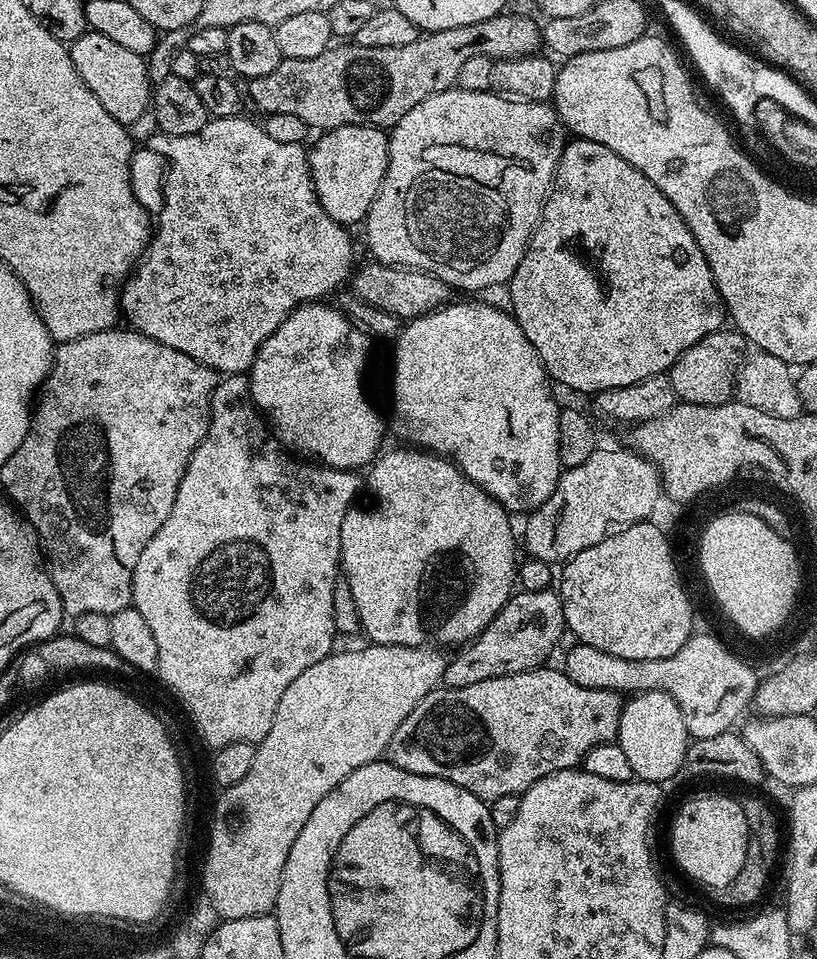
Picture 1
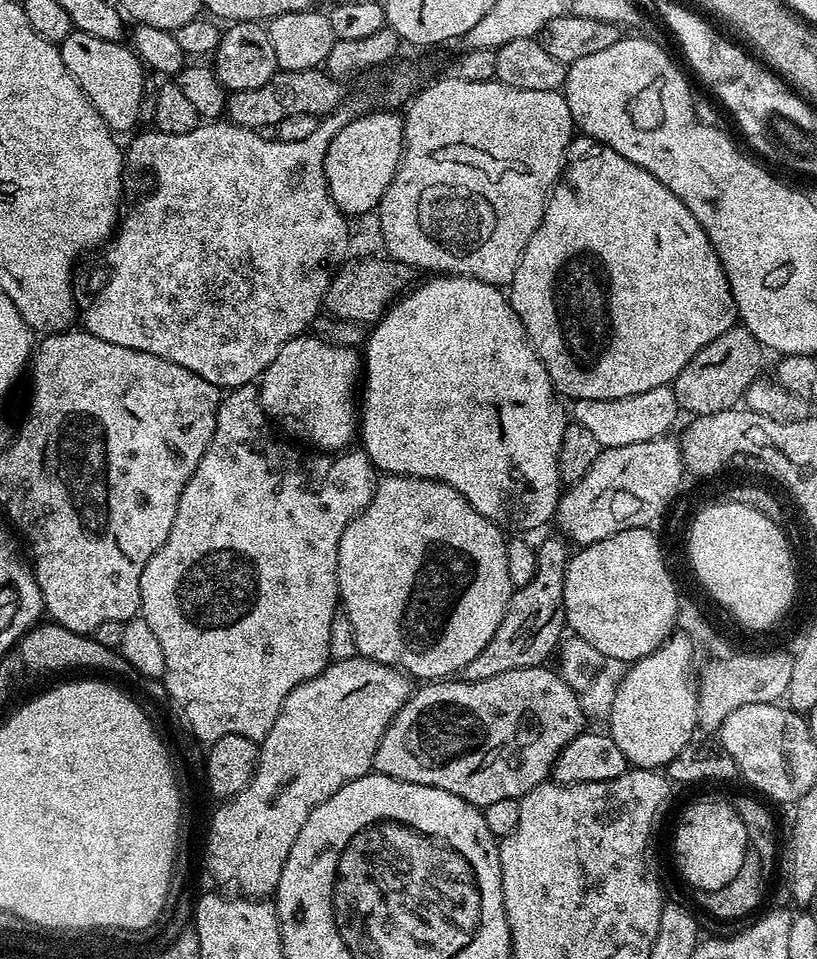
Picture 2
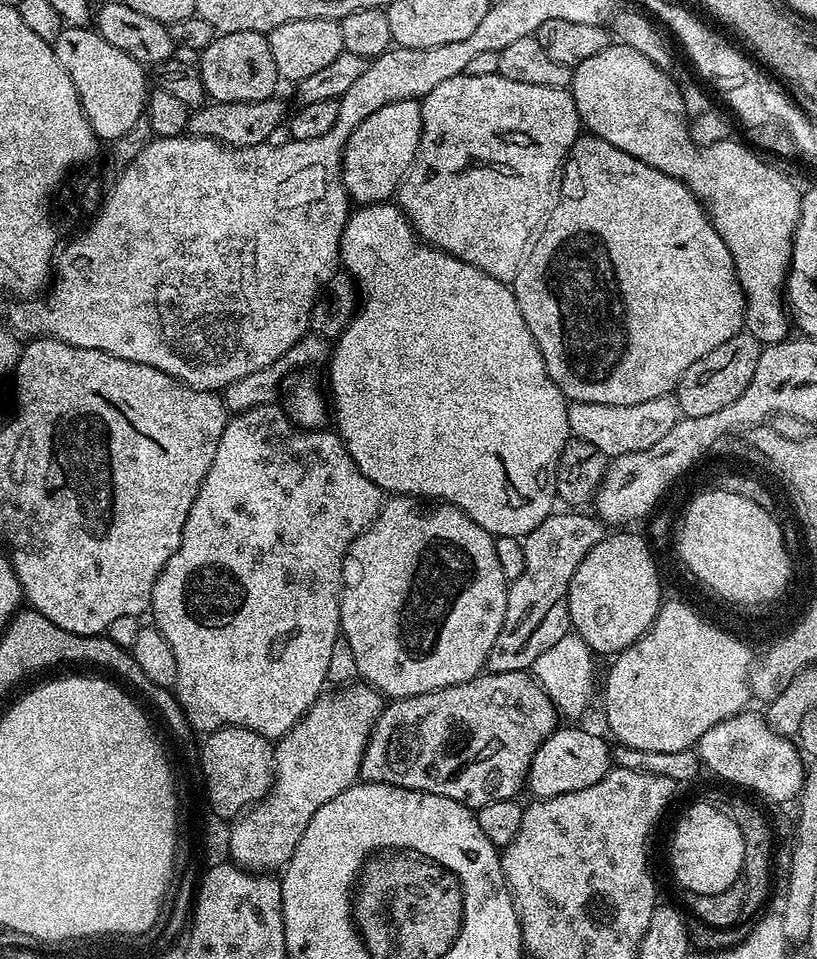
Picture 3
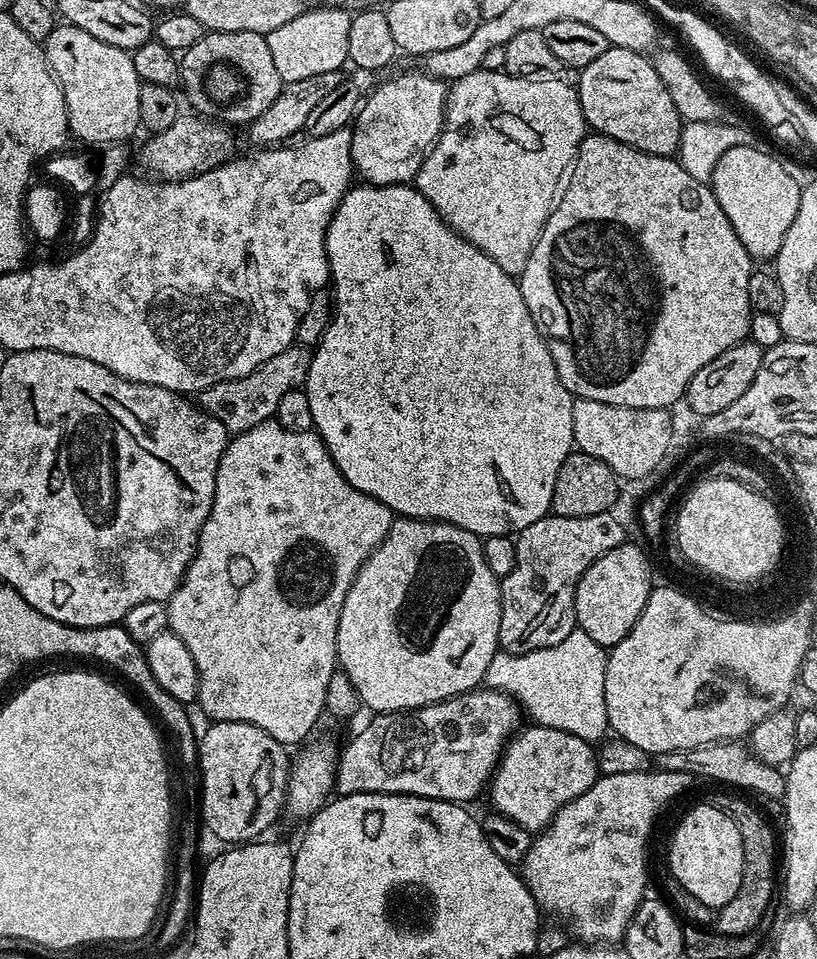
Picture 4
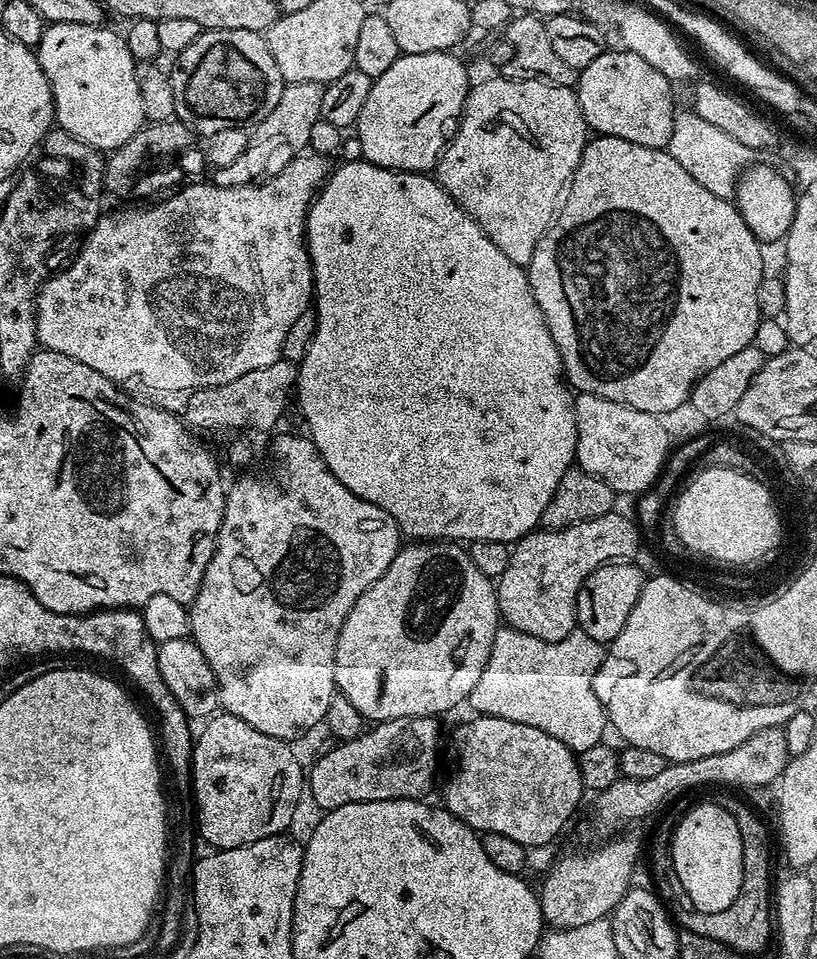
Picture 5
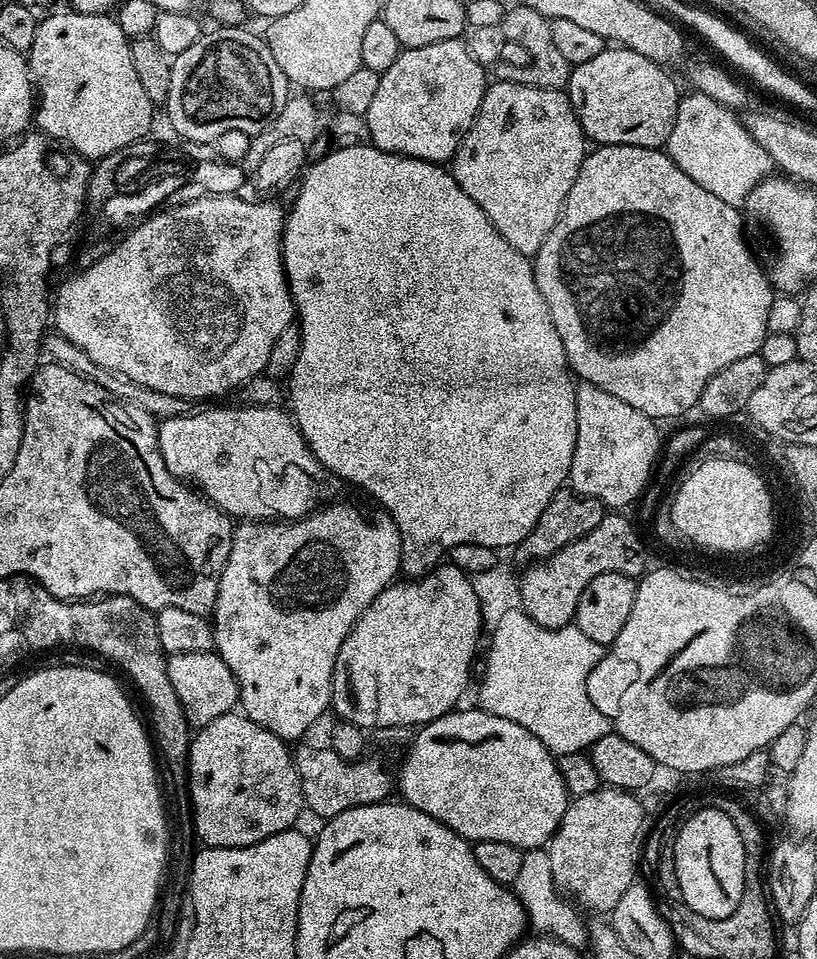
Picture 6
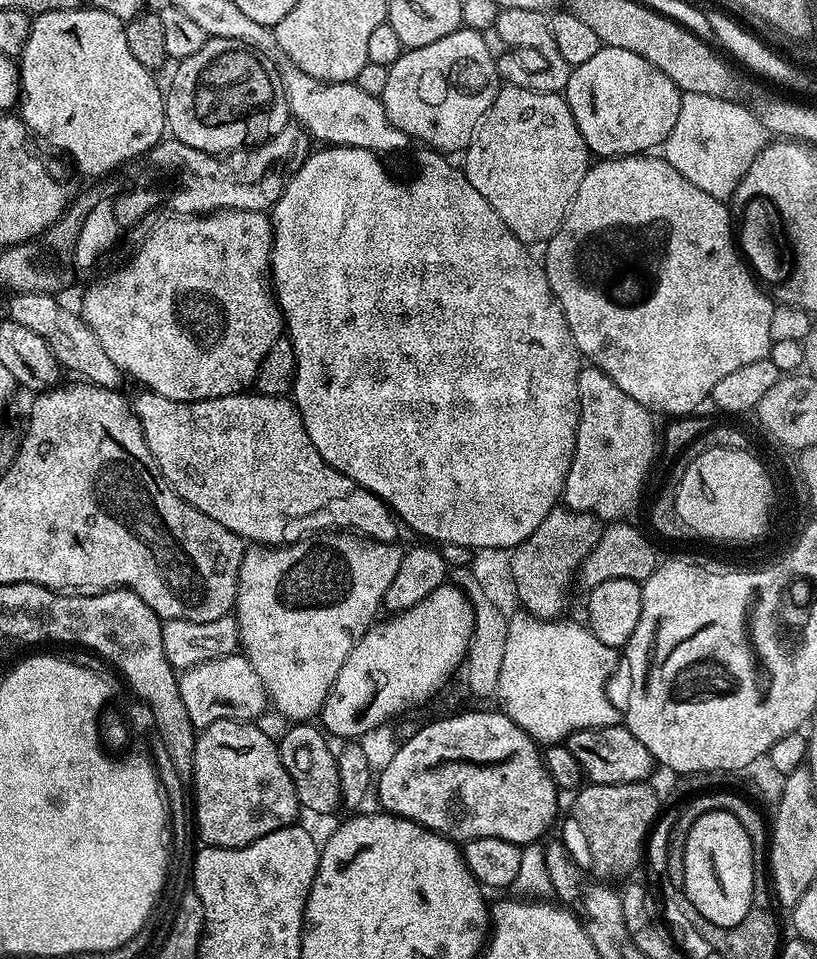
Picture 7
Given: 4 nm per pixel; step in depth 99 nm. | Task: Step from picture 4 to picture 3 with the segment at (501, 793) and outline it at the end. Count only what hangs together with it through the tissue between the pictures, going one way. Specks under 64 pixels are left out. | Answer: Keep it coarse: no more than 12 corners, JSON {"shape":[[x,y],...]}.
{"shape":[[560,726],[538,746],[526,788],[541,800],[602,782],[612,748]]}

